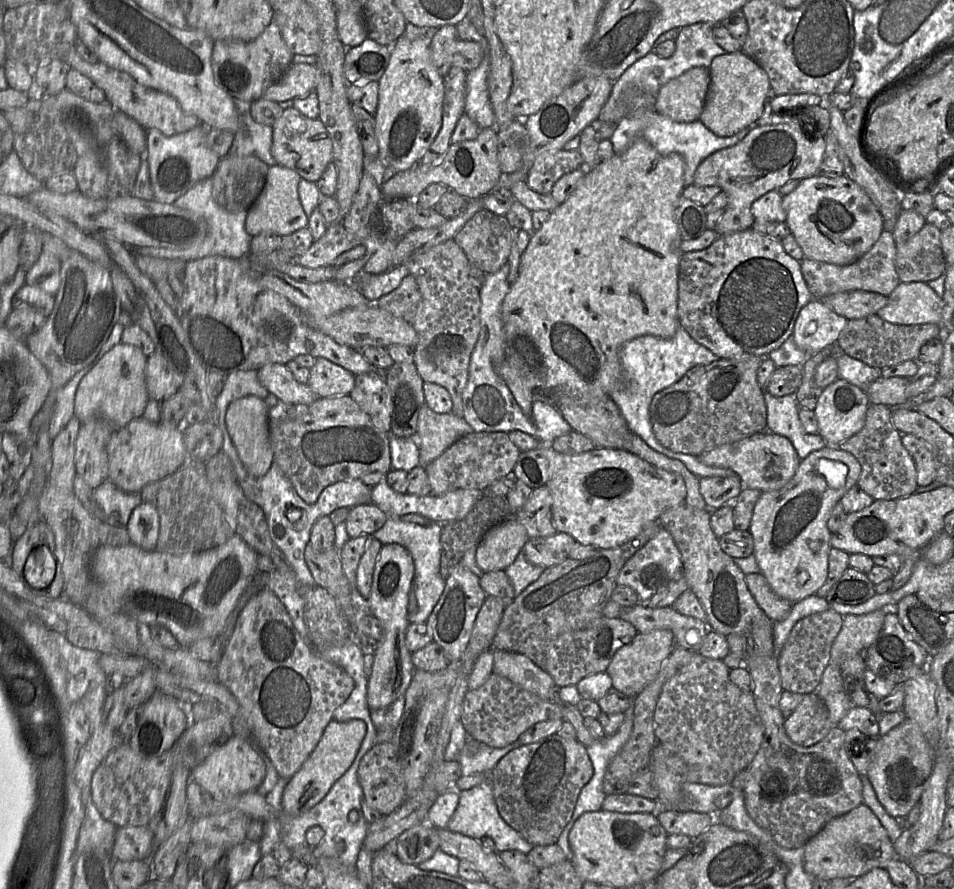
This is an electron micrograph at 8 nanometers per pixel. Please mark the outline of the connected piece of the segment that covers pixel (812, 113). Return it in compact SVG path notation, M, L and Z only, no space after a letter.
M827 99L826 103L821 103L813 107L807 107L798 113L788 115L791 111L782 113L773 112L771 115L771 124L789 124L796 125L806 137L819 138L825 137L830 129L830 112Z

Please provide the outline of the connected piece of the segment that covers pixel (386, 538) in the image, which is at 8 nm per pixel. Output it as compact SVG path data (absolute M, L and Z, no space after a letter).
M389 517L385 524L370 537L379 540L383 545L400 544L411 554L414 562L413 587L417 599L416 615L410 615L408 620L412 624L425 623L436 606L445 587L445 579L440 574L441 561L441 532L442 524L432 522L420 525L402 521L398 517Z

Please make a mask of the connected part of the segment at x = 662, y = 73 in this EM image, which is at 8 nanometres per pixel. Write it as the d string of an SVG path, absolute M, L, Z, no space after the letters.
M697 22L684 26L680 28L674 40L676 47L672 56L662 58L654 51L651 51L629 66L618 79L613 81L612 92L599 114L599 119L603 122L613 122L617 124L621 118L628 114L628 109L623 104L623 94L630 87L640 88L646 94L657 95L663 85L687 70L693 67L708 68L713 58L726 53L726 51L714 41L712 28L713 25L705 22Z

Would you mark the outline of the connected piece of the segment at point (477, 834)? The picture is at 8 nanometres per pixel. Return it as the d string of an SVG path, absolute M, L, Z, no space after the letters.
M490 775L479 785L460 791L458 806L450 818L446 829L461 833L474 839L490 837L495 843L495 851L518 850L528 854L533 845L530 844L519 832L510 827L500 816L492 792Z

